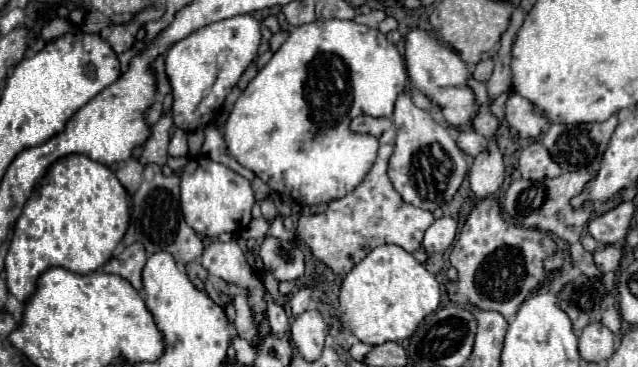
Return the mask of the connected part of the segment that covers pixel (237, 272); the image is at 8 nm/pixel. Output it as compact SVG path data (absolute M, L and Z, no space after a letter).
M235 240L211 242L201 256L201 266L211 276L219 276L227 284L235 284L235 286L247 290L245 298L253 312L253 322L255 322L257 330L261 330L265 312L267 312L267 302L263 298L265 288L263 288L261 278L251 270L249 260L247 260L245 252L239 248L239 244Z

